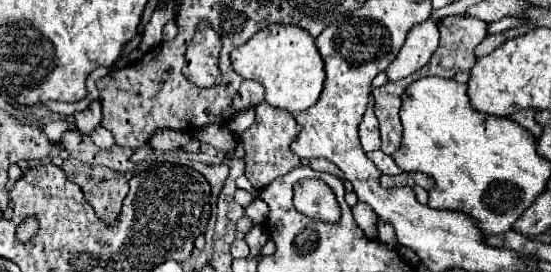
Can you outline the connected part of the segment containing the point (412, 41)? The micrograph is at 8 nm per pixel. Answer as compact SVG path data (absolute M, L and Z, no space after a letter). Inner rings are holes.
M426 19L424 23L412 27L398 57L386 69L388 79L396 81L424 67L438 47L438 37L440 37L438 21L434 19Z

